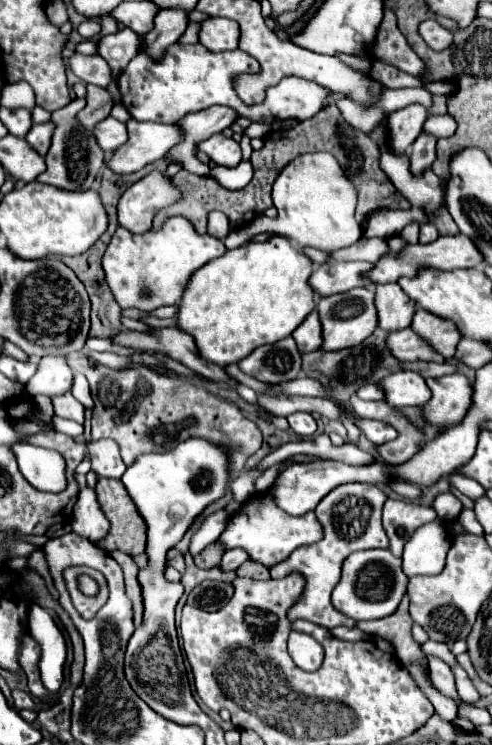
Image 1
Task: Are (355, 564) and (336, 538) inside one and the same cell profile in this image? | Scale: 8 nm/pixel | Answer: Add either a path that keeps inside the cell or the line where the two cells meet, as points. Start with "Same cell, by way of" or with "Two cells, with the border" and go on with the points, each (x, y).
Two cells, with the border (357, 622), (353, 617), (344, 615), (344, 613), (339, 612), (332, 605), (331, 596), (336, 585), (340, 582), (342, 565), (356, 551), (389, 548)

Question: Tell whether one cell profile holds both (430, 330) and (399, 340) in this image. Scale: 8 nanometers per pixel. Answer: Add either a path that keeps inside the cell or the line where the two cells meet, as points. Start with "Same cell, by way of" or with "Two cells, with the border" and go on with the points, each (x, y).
Two cells, with the border (411, 326), (415, 329), (416, 333), (420, 334), (420, 337), (423, 337), (438, 353), (441, 353), (445, 360)

